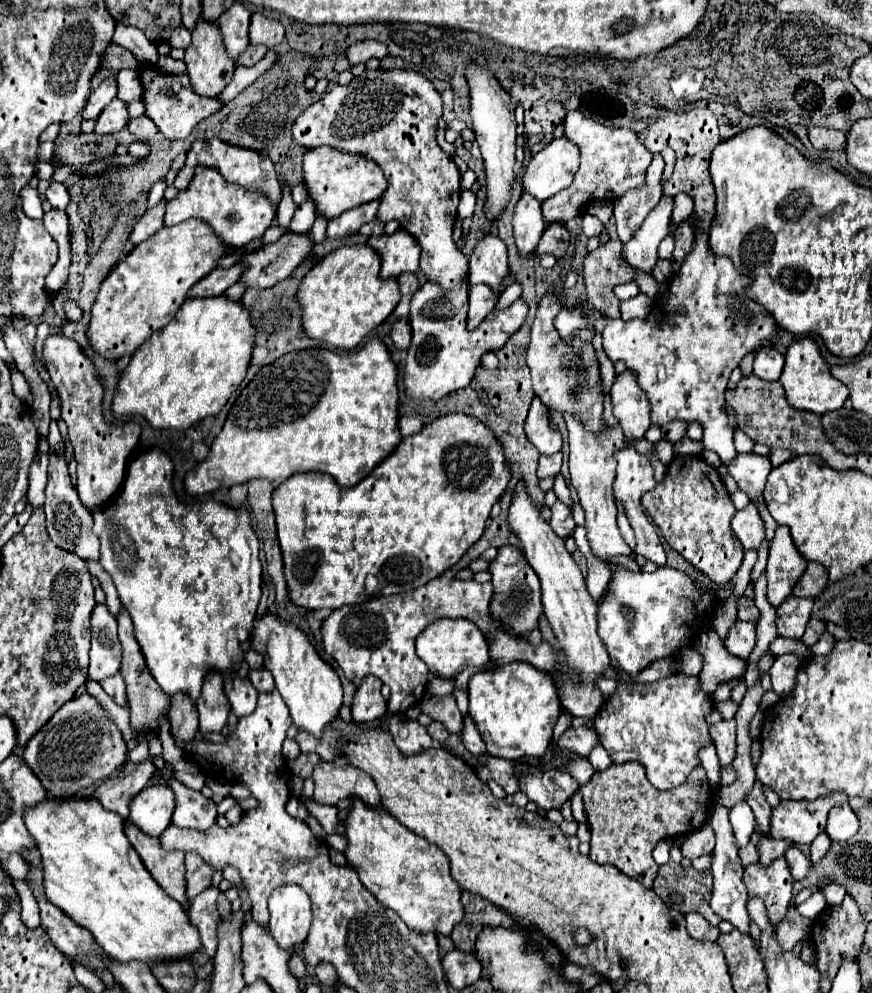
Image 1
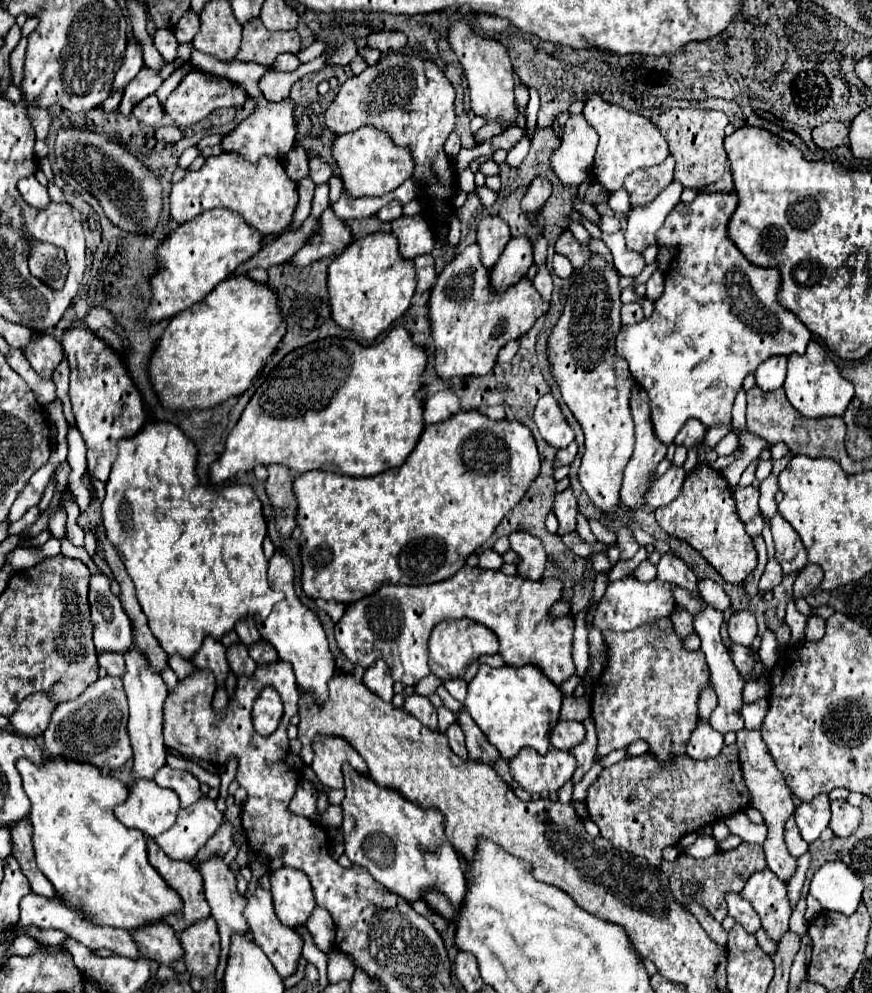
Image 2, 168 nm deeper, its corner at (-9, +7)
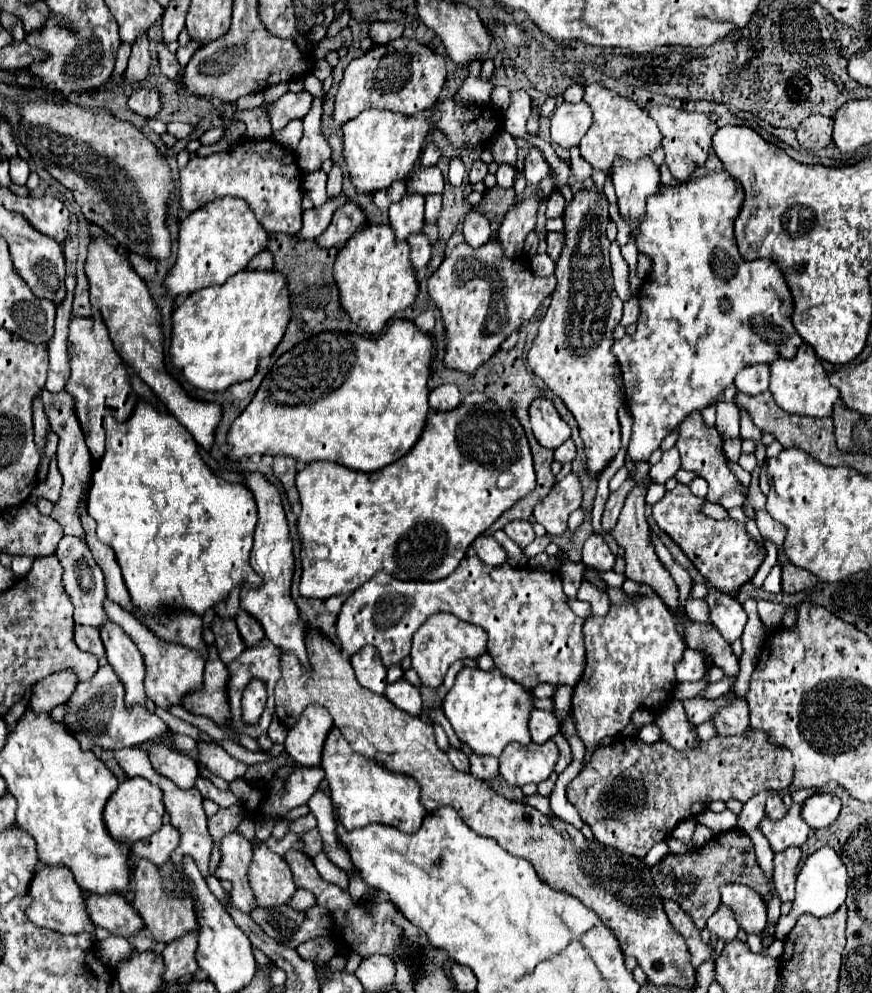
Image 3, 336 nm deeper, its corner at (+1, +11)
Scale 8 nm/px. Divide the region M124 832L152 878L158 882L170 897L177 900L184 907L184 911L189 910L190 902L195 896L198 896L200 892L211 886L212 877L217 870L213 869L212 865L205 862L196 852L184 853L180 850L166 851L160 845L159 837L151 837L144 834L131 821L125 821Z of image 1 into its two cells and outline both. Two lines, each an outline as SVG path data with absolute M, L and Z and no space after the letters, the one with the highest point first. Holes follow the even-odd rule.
M125 821L124 832L152 878L184 907L184 911L188 911L190 901L185 883L185 853L180 850L164 850L159 837L144 834L131 821Z
M196 852L185 853L185 868L186 892L191 902L195 896L211 886L212 877L217 870L213 869L212 865L205 862Z

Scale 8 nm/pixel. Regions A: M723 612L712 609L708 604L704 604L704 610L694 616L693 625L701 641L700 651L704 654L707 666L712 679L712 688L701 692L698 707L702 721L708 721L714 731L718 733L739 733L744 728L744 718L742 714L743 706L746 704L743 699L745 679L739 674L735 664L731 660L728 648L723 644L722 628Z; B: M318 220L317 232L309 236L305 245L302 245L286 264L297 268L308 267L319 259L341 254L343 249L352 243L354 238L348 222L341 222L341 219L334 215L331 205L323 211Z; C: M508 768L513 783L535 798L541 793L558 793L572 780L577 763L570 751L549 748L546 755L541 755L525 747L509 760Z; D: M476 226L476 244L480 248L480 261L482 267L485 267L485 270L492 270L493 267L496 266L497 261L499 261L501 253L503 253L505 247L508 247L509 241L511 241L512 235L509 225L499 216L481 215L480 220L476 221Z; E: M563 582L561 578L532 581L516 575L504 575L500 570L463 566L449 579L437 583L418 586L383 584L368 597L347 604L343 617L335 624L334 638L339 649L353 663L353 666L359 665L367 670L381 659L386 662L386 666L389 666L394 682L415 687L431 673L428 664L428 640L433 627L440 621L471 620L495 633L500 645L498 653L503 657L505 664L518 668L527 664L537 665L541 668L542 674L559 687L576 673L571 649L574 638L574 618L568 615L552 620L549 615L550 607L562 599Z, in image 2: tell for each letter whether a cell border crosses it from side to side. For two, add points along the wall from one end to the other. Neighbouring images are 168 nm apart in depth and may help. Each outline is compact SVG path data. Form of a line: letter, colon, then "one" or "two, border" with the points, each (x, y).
A: two, border (713, 688), (717, 697), (717, 703), (710, 713), (708, 721)
B: one
C: one
D: one
E: one

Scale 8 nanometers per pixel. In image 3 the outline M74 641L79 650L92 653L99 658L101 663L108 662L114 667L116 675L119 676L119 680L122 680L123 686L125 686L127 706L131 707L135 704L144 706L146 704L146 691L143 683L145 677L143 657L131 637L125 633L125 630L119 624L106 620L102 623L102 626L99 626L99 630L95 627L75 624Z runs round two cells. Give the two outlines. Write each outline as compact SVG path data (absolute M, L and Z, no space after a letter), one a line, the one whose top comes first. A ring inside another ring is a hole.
M106 620L99 626L99 634L105 646L106 660L114 667L119 680L125 686L125 702L131 707L146 704L146 691L143 683L145 666L143 657L131 637L122 627Z
M75 624L74 626L74 641L79 650L92 653L97 656L101 663L105 663L106 652L99 630L95 627Z

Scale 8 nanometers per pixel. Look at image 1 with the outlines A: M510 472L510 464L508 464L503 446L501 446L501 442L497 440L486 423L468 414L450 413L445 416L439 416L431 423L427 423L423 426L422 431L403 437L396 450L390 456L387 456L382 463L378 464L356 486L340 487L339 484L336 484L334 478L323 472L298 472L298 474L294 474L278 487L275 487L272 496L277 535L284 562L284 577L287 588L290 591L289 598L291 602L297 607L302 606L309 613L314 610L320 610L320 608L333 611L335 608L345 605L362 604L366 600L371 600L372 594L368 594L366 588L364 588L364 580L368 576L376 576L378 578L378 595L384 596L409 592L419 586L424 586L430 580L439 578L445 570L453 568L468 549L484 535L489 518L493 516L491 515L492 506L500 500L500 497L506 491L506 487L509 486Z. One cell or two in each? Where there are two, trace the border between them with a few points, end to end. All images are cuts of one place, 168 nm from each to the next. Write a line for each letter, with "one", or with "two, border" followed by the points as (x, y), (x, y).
A: one

